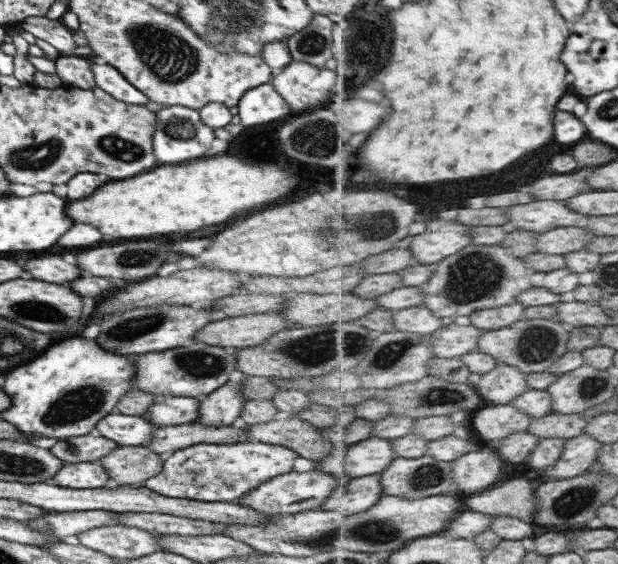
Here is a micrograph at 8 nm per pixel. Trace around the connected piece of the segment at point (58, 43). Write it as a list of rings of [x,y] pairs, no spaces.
[[[31,17],[24,19],[20,23],[20,27],[33,34],[35,38],[40,38],[51,44],[60,54],[72,54],[72,50],[76,48],[70,29],[59,20]]]

